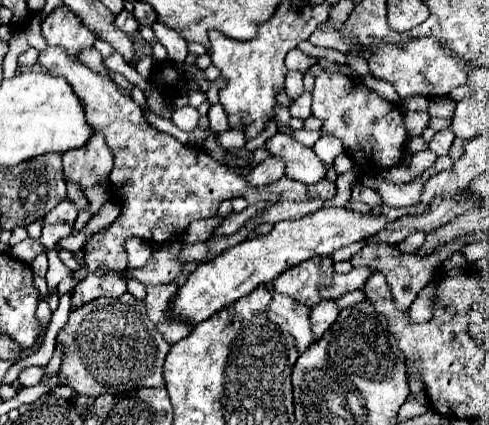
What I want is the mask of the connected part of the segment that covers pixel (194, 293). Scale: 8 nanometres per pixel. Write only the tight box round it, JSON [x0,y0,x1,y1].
[168,208,390,326]

